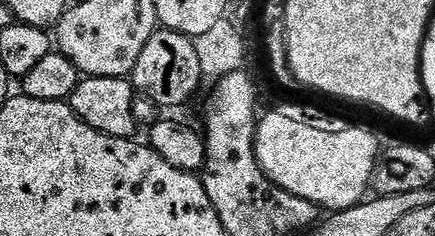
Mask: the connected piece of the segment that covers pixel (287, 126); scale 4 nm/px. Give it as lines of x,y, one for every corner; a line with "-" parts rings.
272,110
268,115
259,119
256,127
256,159
262,168
262,172
274,184
278,184
286,192
290,192
294,196
302,196
302,200
310,200
315,206
319,206
324,212
339,212
349,210
352,206
359,206
365,201
366,195
369,193
372,185
372,174
376,170
376,159
381,153
382,146
376,143
376,138
364,126
355,126
352,122
343,122
340,118
307,118
304,114
287,114
284,110

